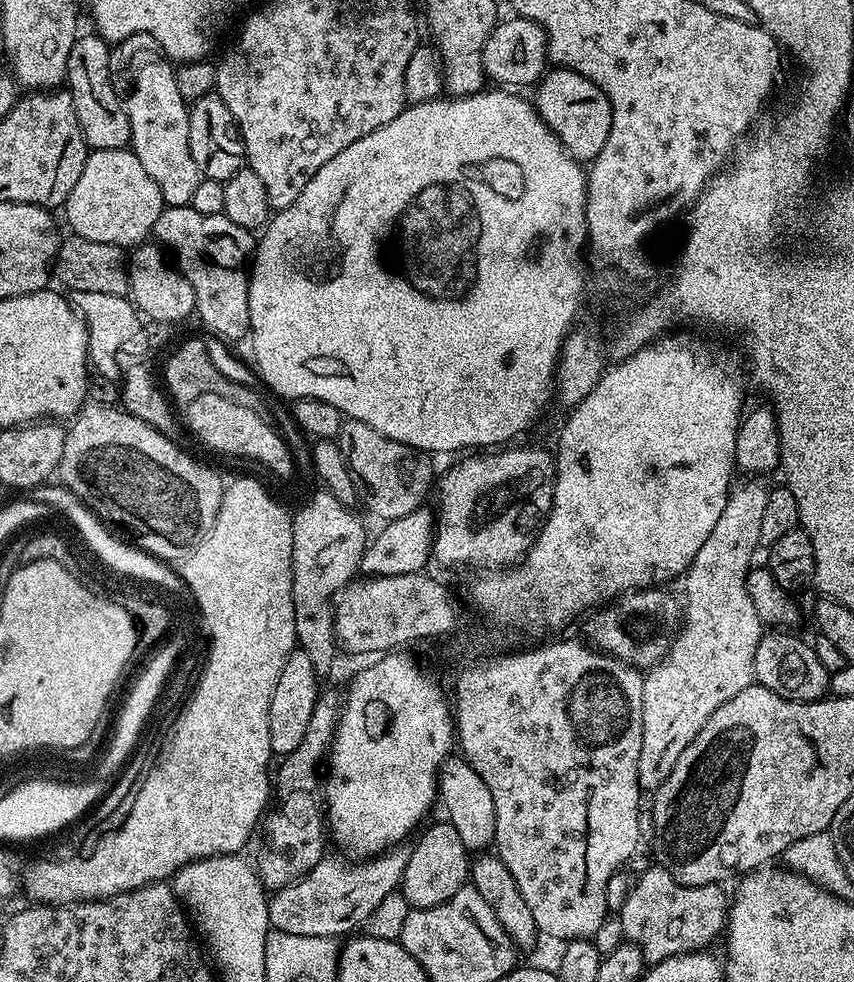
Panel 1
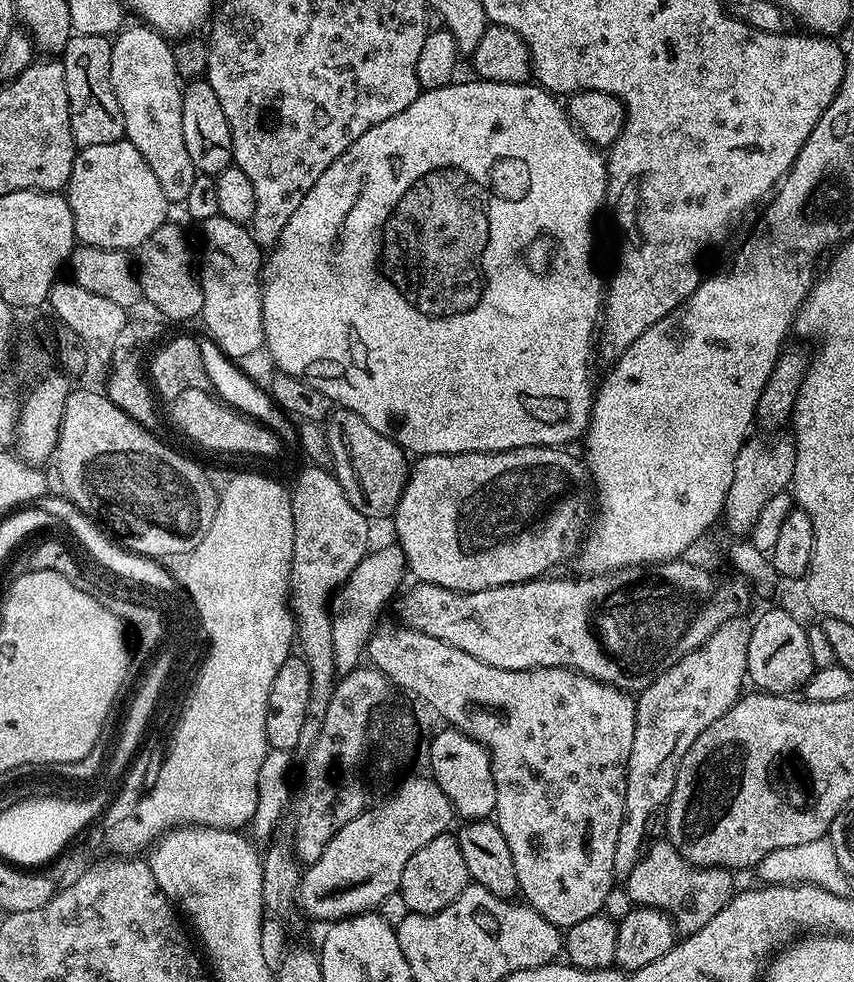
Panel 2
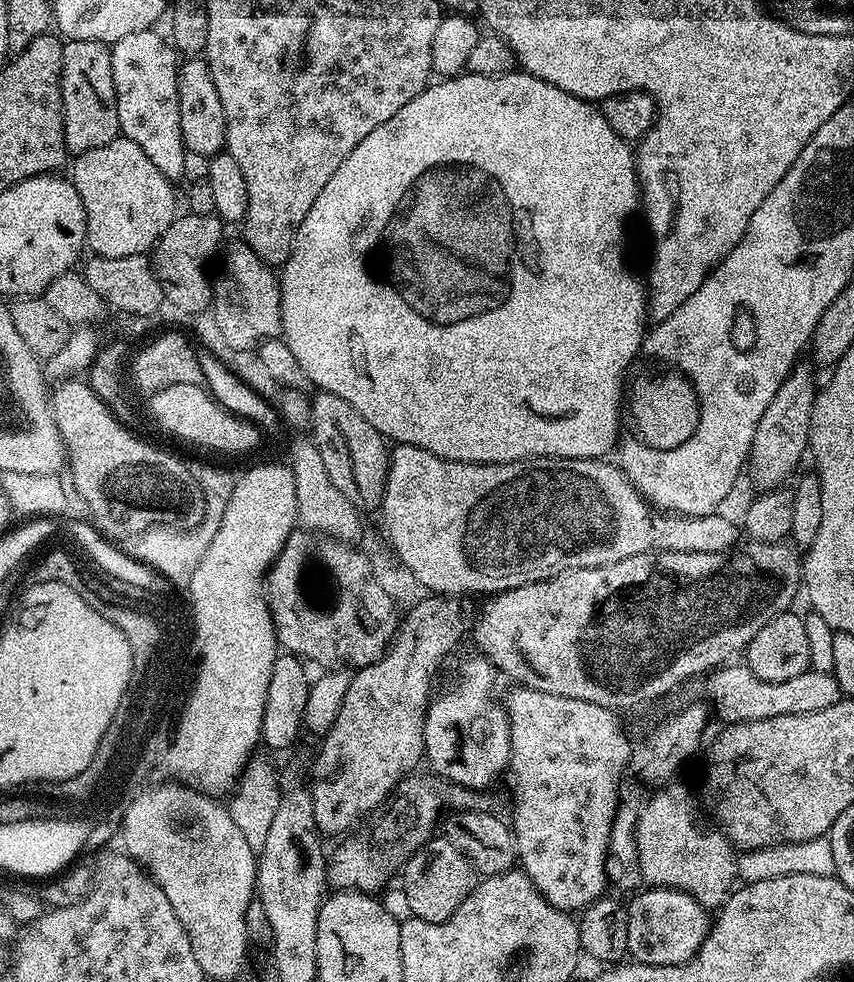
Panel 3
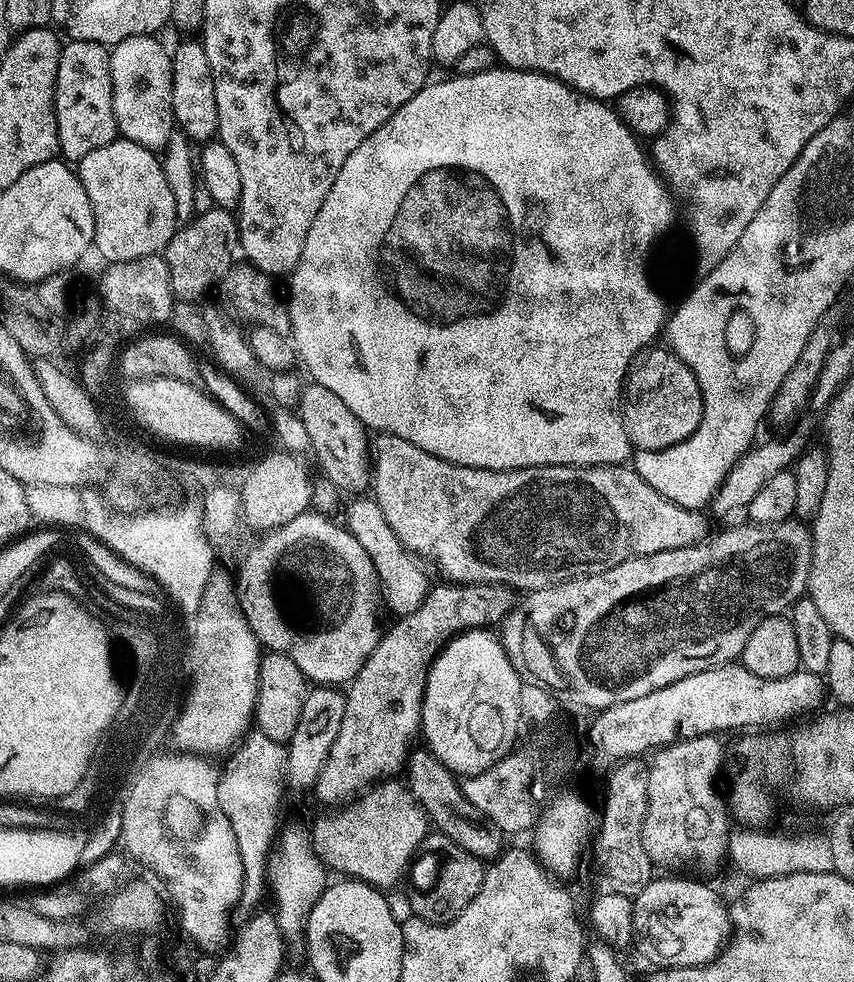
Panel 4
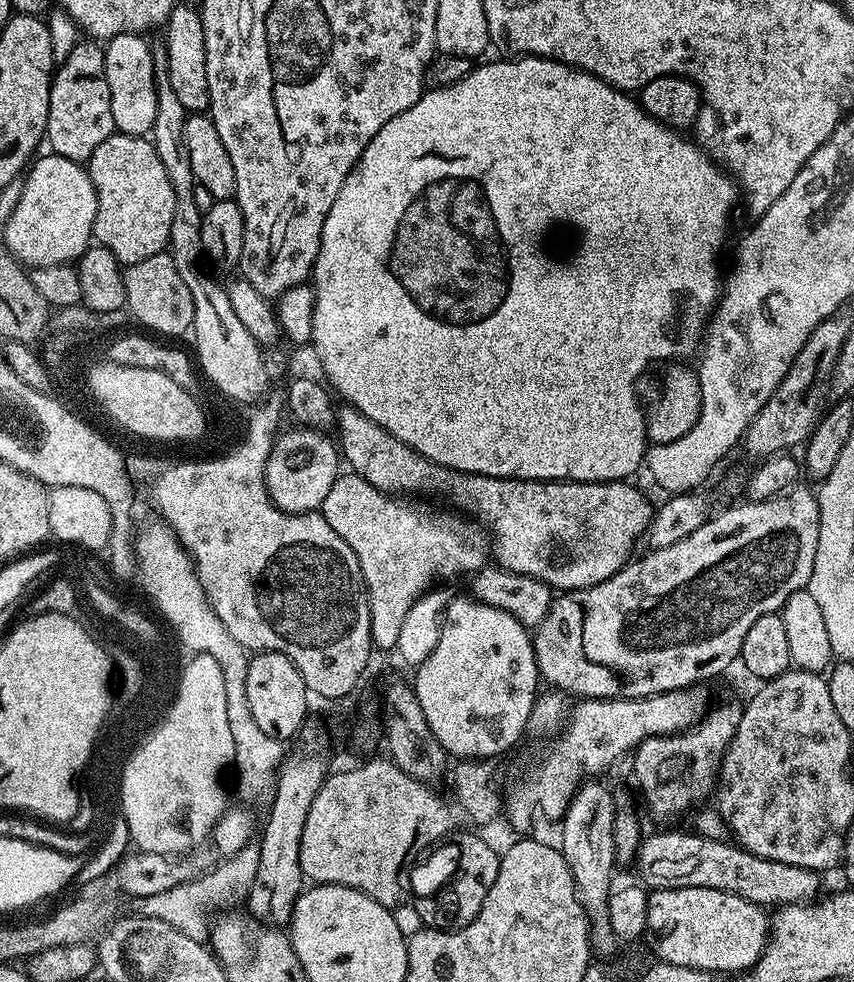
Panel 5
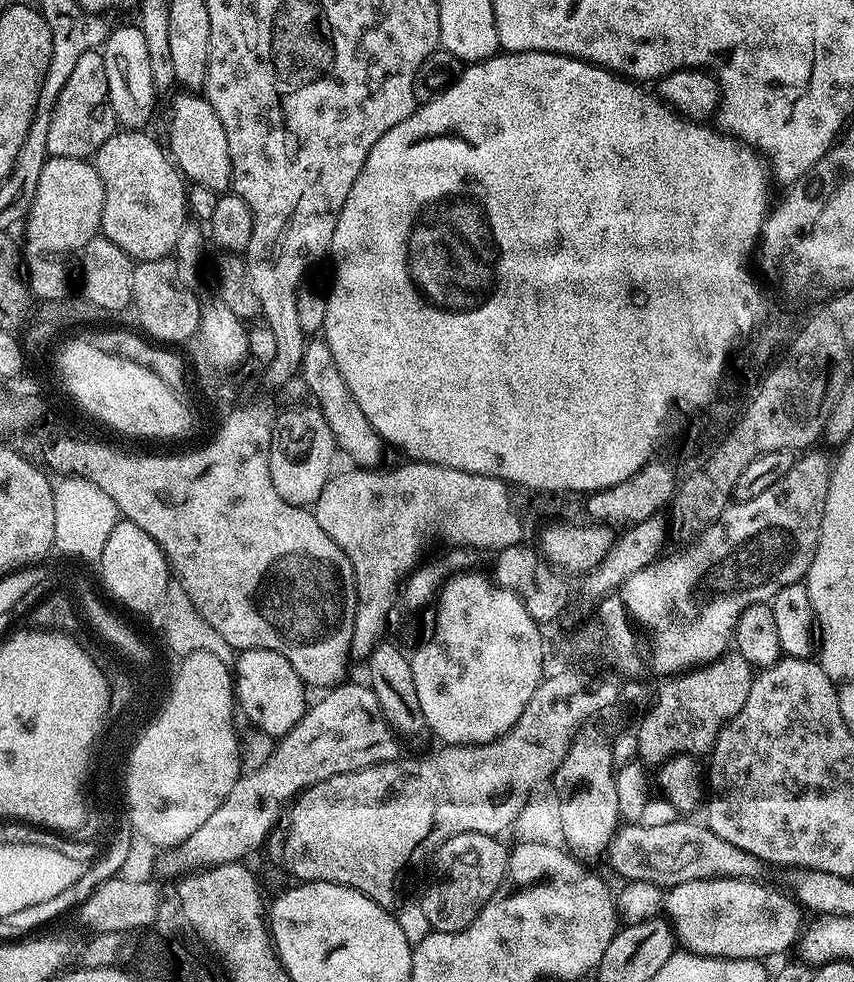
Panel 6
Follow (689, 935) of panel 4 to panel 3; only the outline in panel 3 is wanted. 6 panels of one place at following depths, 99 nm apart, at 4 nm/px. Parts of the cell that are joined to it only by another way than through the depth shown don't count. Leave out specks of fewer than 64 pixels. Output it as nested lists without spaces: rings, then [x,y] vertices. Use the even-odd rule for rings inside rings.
[[[645,887],[637,891],[632,904],[627,905],[628,929],[628,956],[637,964],[653,964],[654,966],[670,966],[671,964],[685,964],[696,954],[702,946],[702,942],[708,937],[710,916],[706,909],[694,899],[689,892],[679,892],[677,888],[653,888]]]

